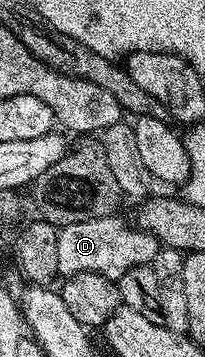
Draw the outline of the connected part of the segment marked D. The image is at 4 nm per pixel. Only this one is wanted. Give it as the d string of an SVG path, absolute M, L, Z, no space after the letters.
M116 214L98 220L67 224L57 231L59 236L59 275L68 276L79 272L97 272L117 281L133 267L152 265L161 249L153 234L142 230L131 232L128 224Z

